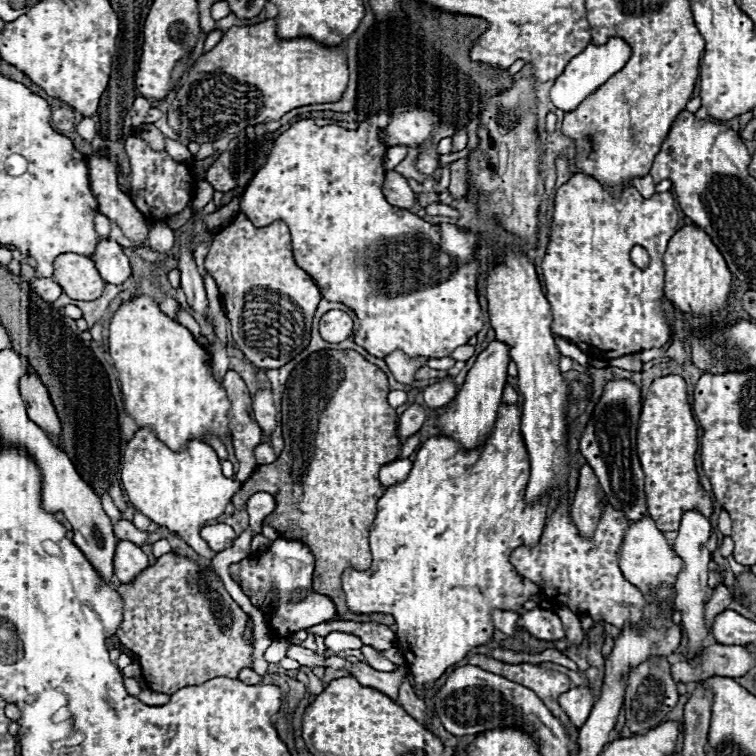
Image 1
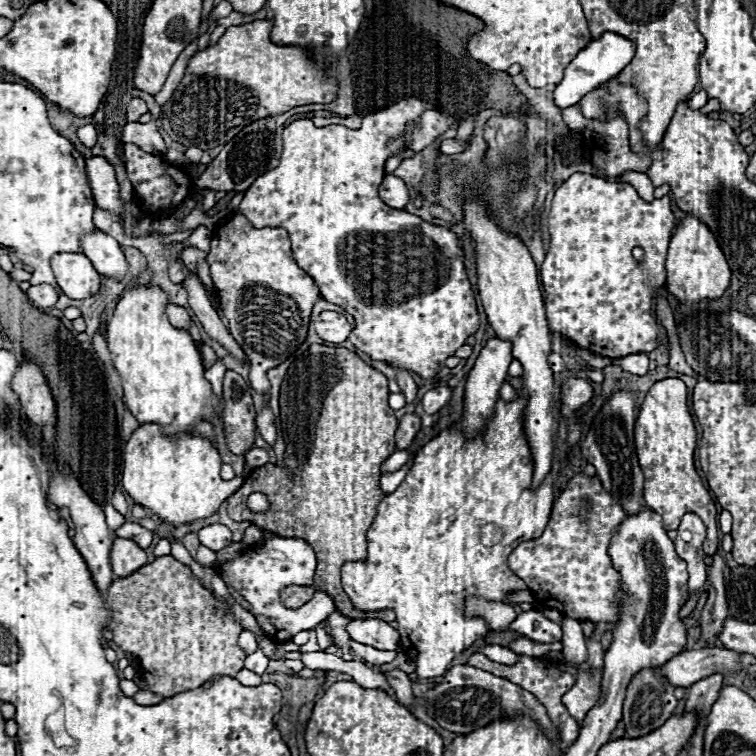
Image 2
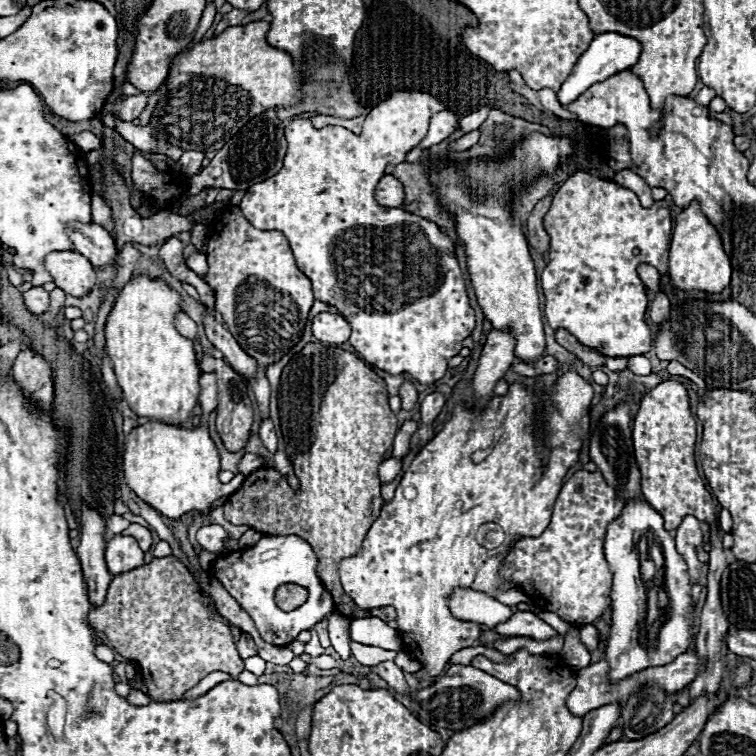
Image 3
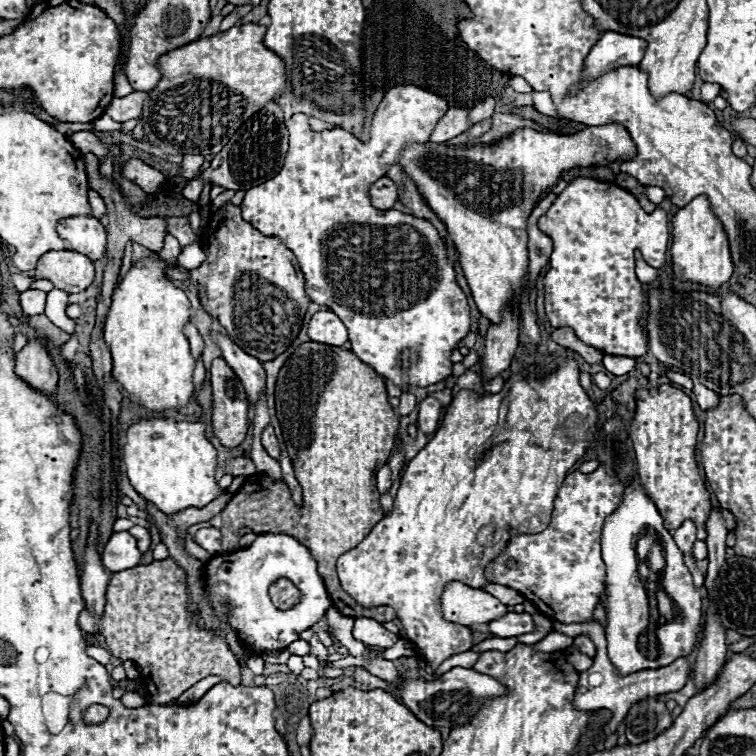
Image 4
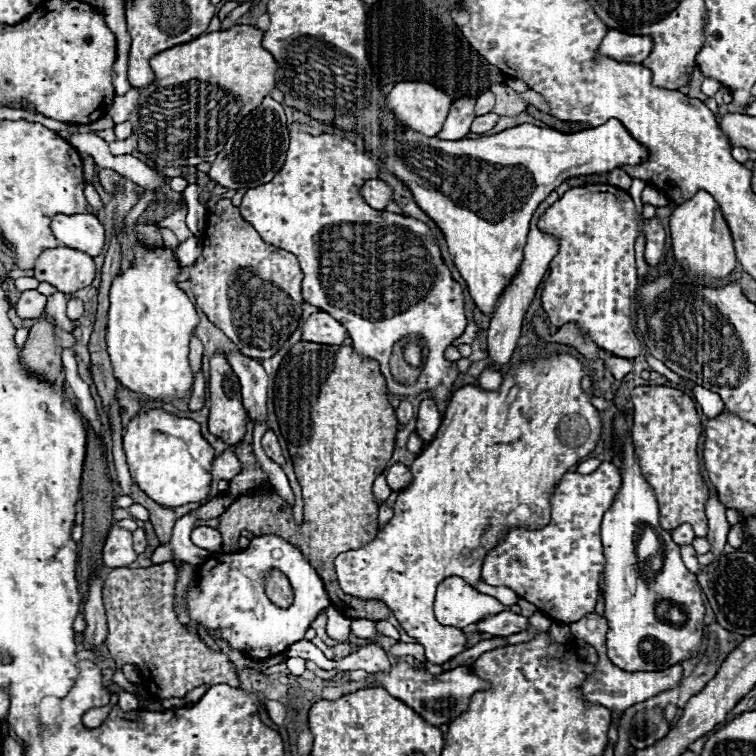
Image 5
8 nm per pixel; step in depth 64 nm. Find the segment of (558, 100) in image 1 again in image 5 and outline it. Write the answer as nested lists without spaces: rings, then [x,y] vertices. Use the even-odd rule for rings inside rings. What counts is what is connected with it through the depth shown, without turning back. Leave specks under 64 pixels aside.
[[[608,30],[598,52],[622,62],[644,62],[644,58],[648,58],[648,54],[652,52],[652,38]]]

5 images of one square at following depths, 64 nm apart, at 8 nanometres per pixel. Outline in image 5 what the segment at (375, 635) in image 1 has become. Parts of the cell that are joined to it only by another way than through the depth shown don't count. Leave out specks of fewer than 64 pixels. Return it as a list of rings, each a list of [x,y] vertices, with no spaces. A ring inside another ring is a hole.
[[[358,618],[358,620],[352,622],[352,632],[354,632],[354,636],[366,638],[366,640],[370,640],[374,634],[378,634],[378,630],[374,628],[374,622],[364,620],[364,618]]]

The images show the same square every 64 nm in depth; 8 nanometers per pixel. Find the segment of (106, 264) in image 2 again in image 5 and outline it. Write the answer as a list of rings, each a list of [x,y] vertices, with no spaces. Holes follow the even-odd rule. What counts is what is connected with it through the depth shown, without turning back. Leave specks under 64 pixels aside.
[[[56,214],[50,218],[52,234],[68,248],[98,256],[104,246],[104,226],[96,214]]]

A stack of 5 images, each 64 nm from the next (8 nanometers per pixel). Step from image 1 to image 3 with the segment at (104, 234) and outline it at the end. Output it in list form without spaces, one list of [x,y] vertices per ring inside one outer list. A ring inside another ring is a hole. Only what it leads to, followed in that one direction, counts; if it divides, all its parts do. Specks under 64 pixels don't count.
[[[92,192],[92,220],[100,226],[104,226],[110,220],[110,208],[104,204],[104,200]]]

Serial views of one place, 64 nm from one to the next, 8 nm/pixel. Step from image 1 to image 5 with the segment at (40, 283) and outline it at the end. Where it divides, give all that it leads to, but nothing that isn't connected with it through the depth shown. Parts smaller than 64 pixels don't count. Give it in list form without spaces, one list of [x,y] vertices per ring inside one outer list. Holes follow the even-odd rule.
[[[26,290],[20,294],[16,302],[16,314],[22,320],[34,320],[42,314],[46,306],[46,296],[42,296],[38,290]]]

